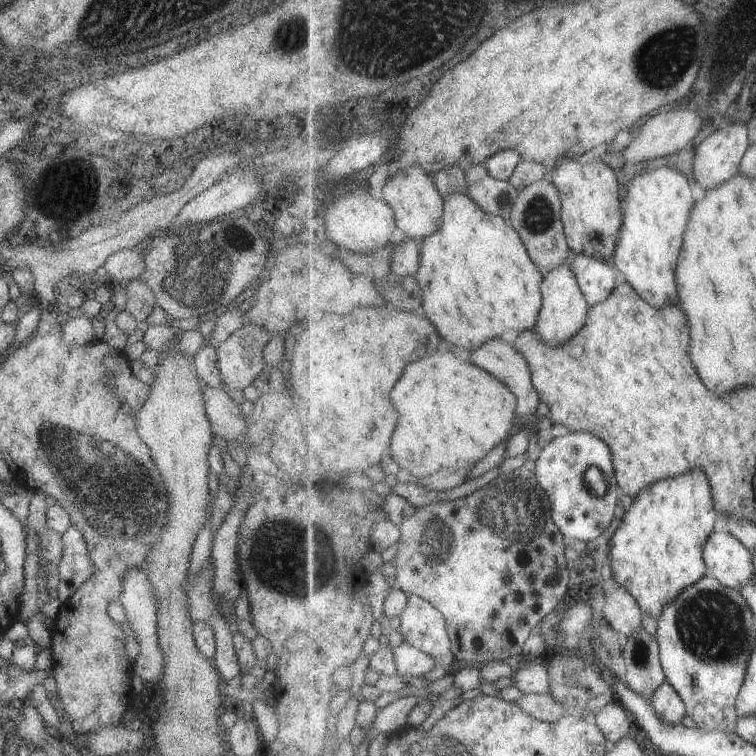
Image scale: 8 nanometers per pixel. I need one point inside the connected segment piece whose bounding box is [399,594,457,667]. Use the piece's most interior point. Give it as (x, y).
(423, 625)

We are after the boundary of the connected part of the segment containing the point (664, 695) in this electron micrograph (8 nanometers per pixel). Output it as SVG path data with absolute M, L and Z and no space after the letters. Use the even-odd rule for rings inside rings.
M668 680L655 691L652 703L657 714L670 725L682 725L688 716L685 701Z

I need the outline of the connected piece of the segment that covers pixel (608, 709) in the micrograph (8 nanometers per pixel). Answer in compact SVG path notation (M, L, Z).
M617 701L603 707L593 719L605 733L610 745L617 744L629 734L631 715Z

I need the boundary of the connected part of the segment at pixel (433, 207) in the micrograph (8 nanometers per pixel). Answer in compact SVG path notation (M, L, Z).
M413 165L399 171L387 180L383 187L383 200L395 211L400 235L407 235L418 241L434 235L444 219L445 196L436 185L436 179L423 166Z

